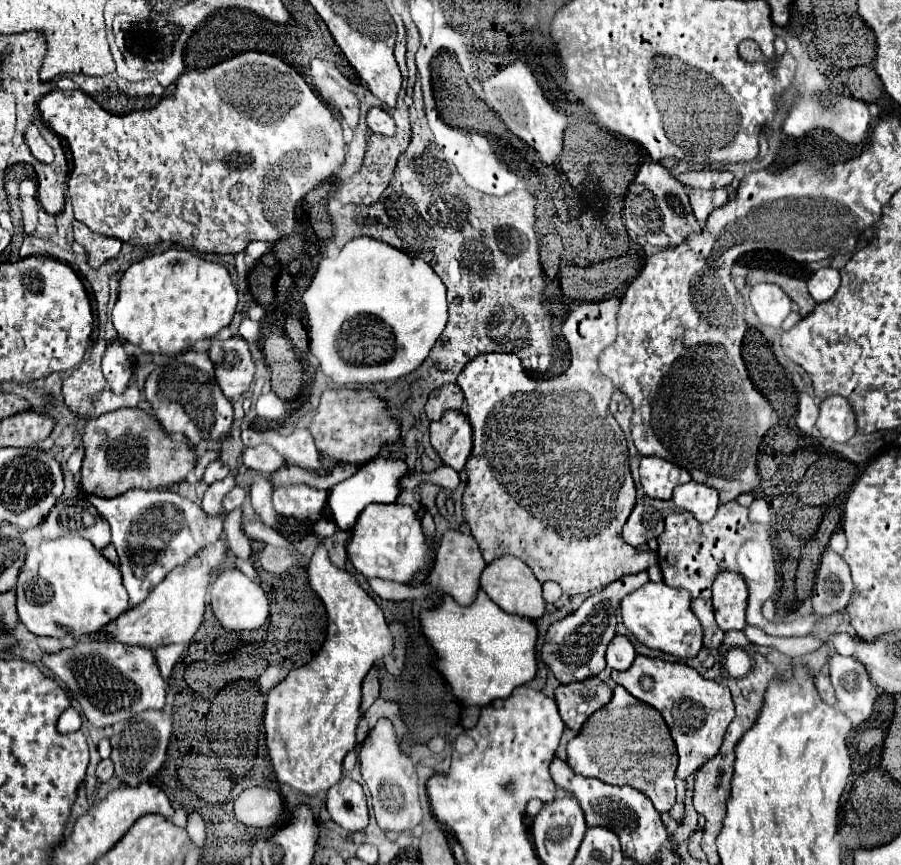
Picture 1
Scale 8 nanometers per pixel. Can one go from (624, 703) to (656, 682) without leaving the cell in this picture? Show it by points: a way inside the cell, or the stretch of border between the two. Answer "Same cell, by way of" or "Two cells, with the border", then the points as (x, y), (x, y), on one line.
Two cells, with the border (617, 685), (625, 687), (633, 697), (643, 701), (643, 703), (647, 703), (647, 705), (651, 705), (663, 716), (677, 748), (678, 764)

